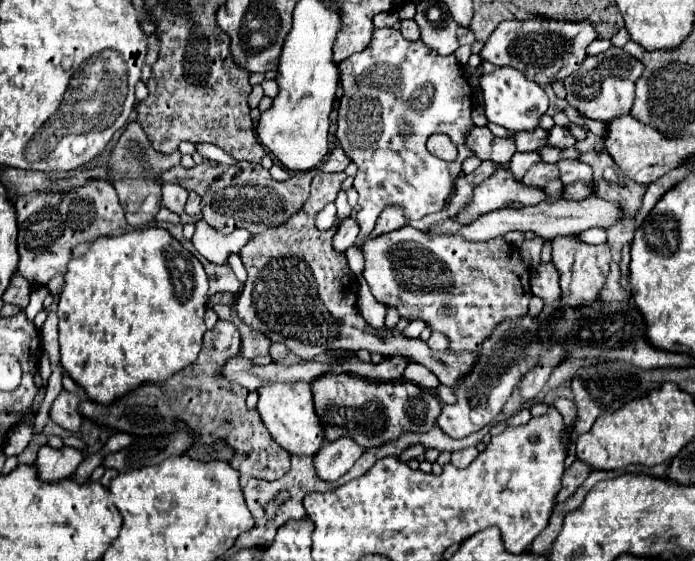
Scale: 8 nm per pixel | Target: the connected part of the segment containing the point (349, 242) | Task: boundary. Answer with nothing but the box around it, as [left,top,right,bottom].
[333,218,359,254]

